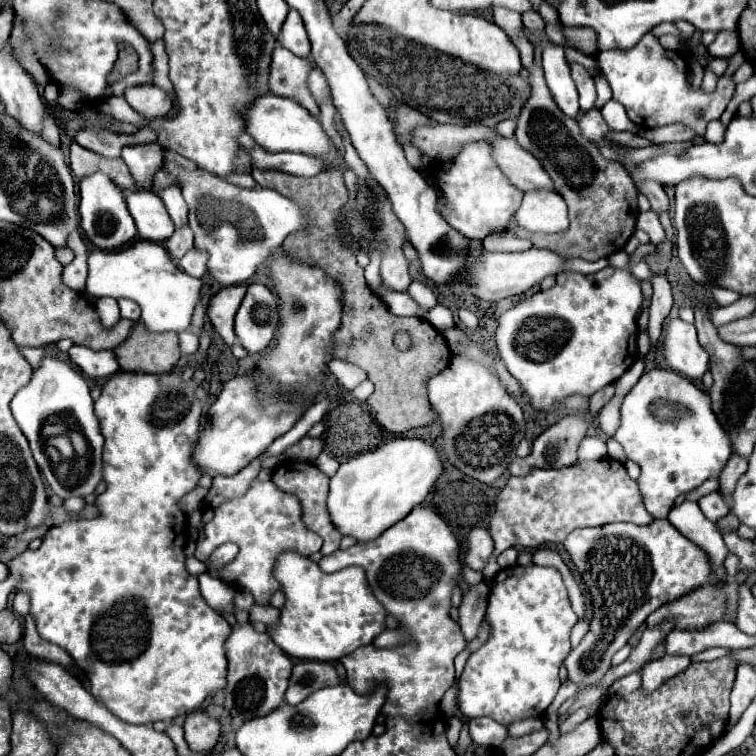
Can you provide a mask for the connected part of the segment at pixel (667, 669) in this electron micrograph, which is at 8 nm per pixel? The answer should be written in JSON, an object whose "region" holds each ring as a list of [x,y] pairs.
{"region":[[[666,654],[650,664],[646,664],[642,668],[642,688],[646,692],[652,692],[656,690],[664,680],[680,674],[682,670],[686,670],[690,666],[690,658],[686,656],[672,656],[672,654]]]}

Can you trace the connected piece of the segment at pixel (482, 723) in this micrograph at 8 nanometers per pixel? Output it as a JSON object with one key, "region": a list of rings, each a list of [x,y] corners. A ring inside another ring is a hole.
{"region":[[[474,718],[468,722],[468,726],[470,726],[470,738],[480,746],[498,748],[508,736],[506,726],[494,722],[492,718]]]}

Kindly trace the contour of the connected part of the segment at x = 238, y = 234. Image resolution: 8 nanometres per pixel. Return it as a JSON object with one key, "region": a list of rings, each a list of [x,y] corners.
{"region":[[[162,152],[160,168],[176,178],[188,204],[188,222],[194,232],[194,244],[210,254],[208,272],[222,286],[246,282],[290,232],[306,226],[304,210],[276,190],[260,186],[240,188],[202,168],[188,170],[176,164],[168,152]]]}

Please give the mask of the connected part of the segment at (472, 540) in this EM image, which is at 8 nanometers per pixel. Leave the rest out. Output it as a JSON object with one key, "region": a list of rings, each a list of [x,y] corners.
{"region":[[[472,528],[472,532],[468,534],[468,552],[464,562],[472,570],[482,572],[492,552],[494,552],[494,540],[490,538],[490,532],[486,528]]]}

